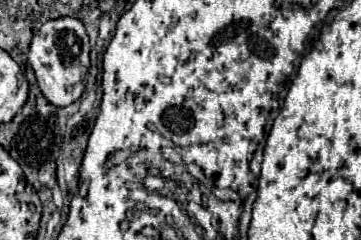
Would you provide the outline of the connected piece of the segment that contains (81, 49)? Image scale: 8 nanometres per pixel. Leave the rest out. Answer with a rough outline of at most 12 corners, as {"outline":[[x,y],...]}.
{"outline":[[46,21],[28,63],[44,97],[66,107],[80,99],[90,67],[84,25]]}

